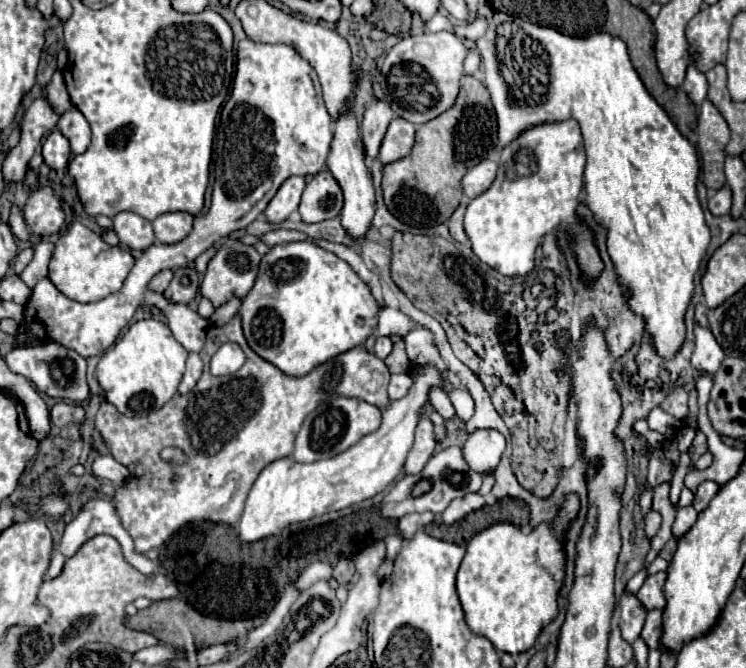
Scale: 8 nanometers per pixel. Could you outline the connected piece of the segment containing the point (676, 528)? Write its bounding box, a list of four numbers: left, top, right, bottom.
[672,505,696,537]

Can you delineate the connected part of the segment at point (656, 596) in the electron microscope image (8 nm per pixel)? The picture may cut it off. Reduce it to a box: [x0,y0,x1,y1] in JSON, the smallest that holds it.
[636,573,666,609]

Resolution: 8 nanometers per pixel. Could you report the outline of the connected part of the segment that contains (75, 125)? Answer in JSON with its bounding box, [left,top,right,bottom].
[56,107,90,155]

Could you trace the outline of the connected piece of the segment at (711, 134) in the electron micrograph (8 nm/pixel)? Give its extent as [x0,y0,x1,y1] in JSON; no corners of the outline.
[698,99,730,189]

